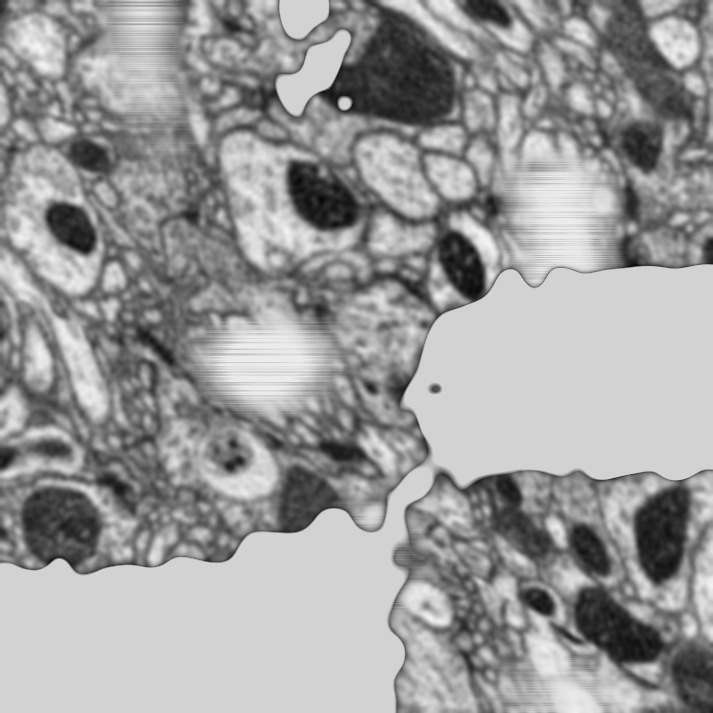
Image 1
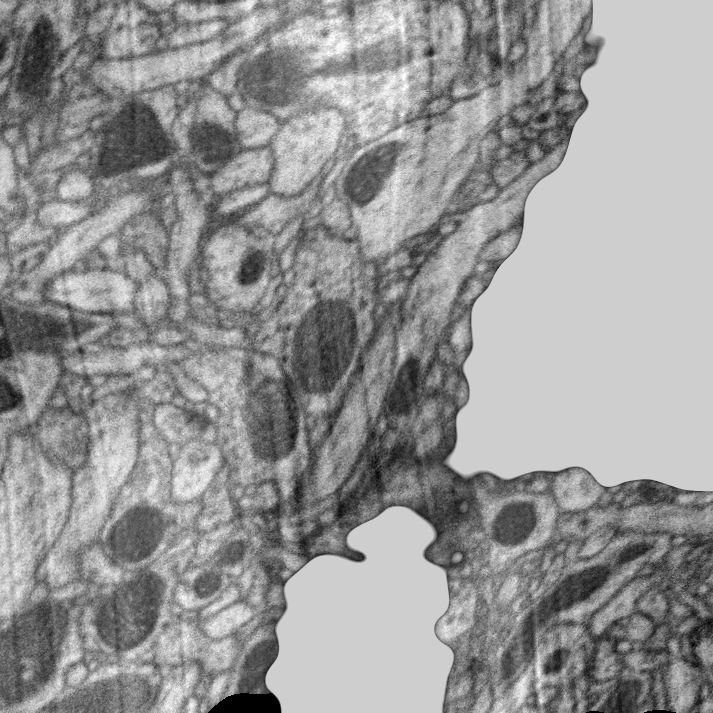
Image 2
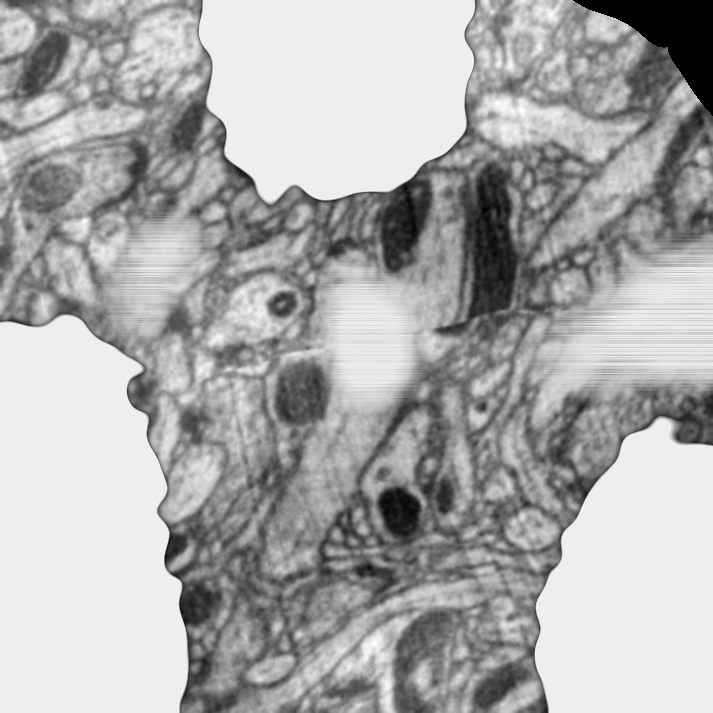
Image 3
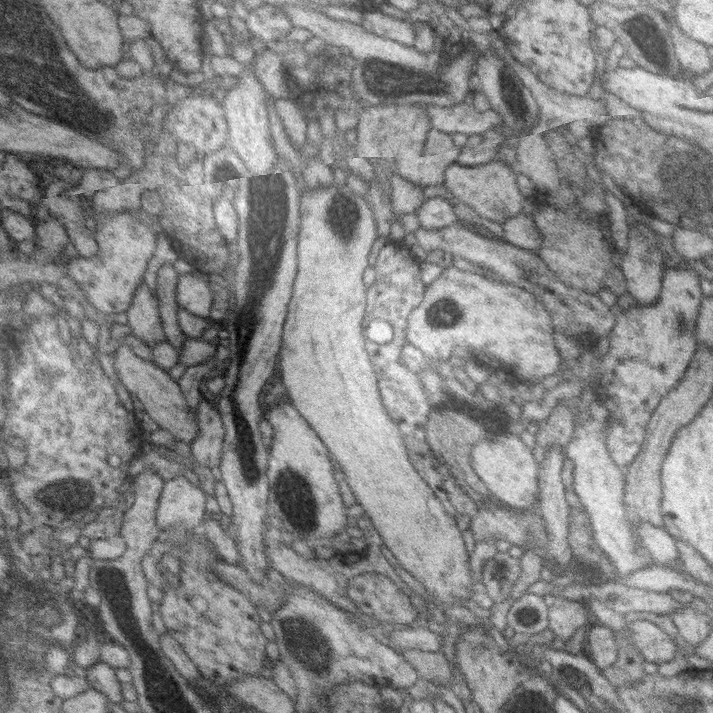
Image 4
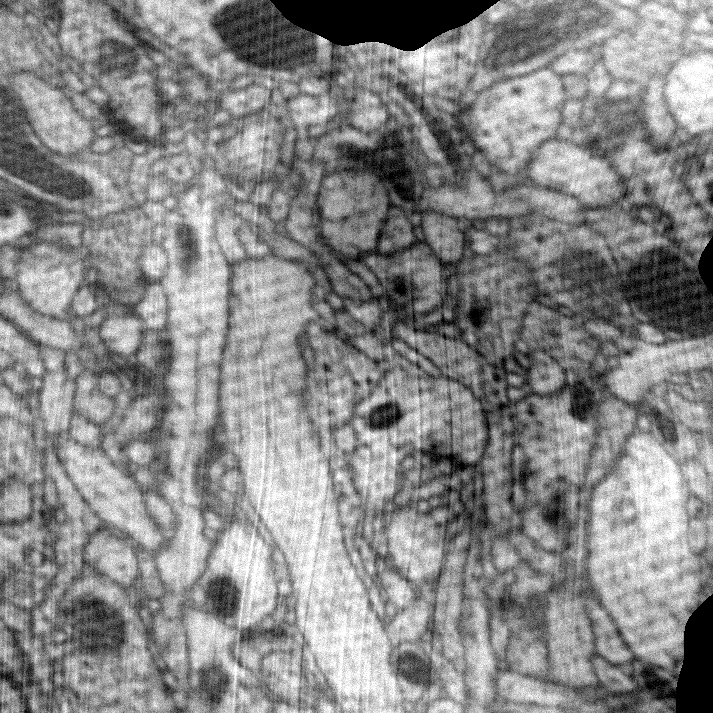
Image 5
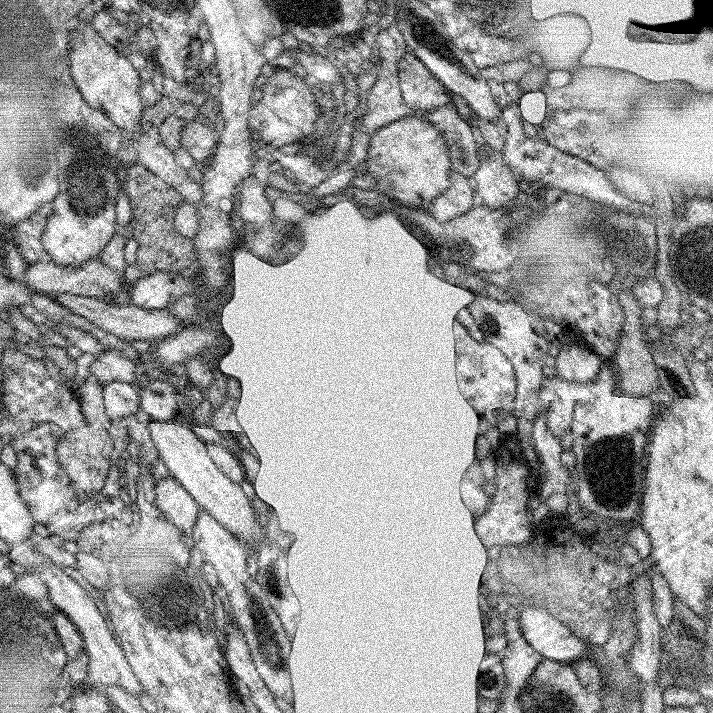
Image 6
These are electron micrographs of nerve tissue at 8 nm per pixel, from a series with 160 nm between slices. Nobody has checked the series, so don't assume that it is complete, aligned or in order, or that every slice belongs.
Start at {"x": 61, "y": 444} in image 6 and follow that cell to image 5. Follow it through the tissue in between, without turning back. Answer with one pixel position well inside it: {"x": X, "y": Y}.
{"x": 14, "y": 503}

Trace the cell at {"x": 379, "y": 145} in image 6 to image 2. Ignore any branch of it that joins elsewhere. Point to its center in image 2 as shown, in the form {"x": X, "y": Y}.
{"x": 306, "y": 143}

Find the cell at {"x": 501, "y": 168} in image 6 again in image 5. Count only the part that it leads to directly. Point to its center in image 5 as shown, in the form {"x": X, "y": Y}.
{"x": 442, "y": 236}

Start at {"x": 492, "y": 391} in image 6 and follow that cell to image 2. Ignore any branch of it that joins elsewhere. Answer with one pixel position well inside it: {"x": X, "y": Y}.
{"x": 239, "y": 266}

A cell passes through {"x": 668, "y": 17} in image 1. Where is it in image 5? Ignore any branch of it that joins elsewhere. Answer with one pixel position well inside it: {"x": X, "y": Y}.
{"x": 705, "y": 88}

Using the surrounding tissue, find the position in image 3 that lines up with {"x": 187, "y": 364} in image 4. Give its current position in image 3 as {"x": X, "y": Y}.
{"x": 519, "y": 377}

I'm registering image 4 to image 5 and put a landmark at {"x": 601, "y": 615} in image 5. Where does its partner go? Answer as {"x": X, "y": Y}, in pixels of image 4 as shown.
{"x": 669, "y": 515}

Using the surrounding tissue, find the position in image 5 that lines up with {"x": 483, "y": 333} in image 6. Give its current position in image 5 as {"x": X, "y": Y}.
{"x": 438, "y": 368}

